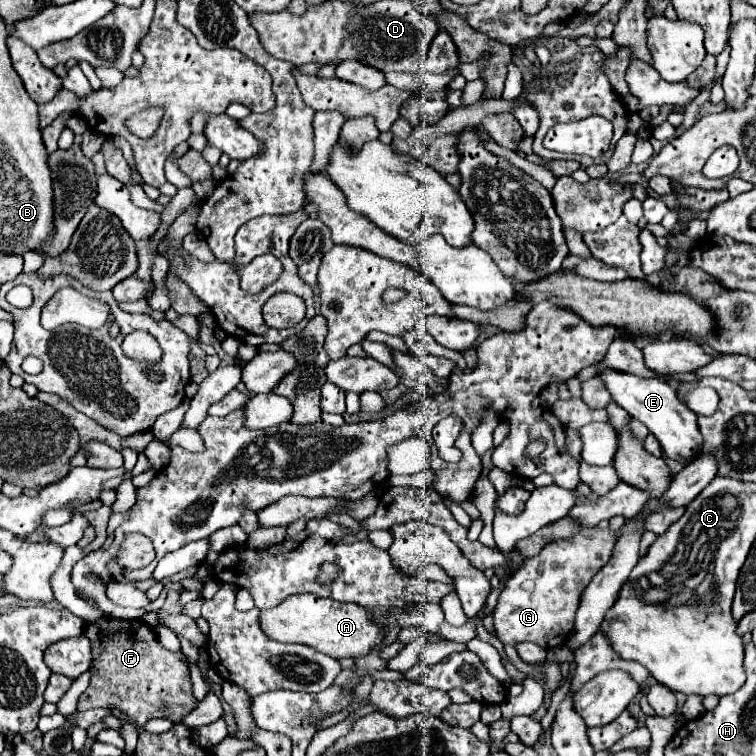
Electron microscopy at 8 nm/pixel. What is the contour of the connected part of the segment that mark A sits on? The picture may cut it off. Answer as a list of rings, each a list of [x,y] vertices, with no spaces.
[[[297,594],[285,598],[279,606],[261,612],[261,630],[279,642],[301,642],[335,660],[357,658],[369,654],[383,638],[383,630],[371,622],[371,616],[351,602],[317,598],[313,594]]]

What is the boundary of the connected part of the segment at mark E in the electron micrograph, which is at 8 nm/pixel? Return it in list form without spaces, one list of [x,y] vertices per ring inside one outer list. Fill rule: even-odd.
[[[603,368],[597,378],[603,380],[613,402],[629,412],[635,420],[643,422],[649,432],[659,440],[663,452],[675,460],[691,460],[701,450],[701,434],[697,428],[697,416],[685,404],[681,404],[667,380],[643,378],[635,374],[625,374],[613,368]]]

